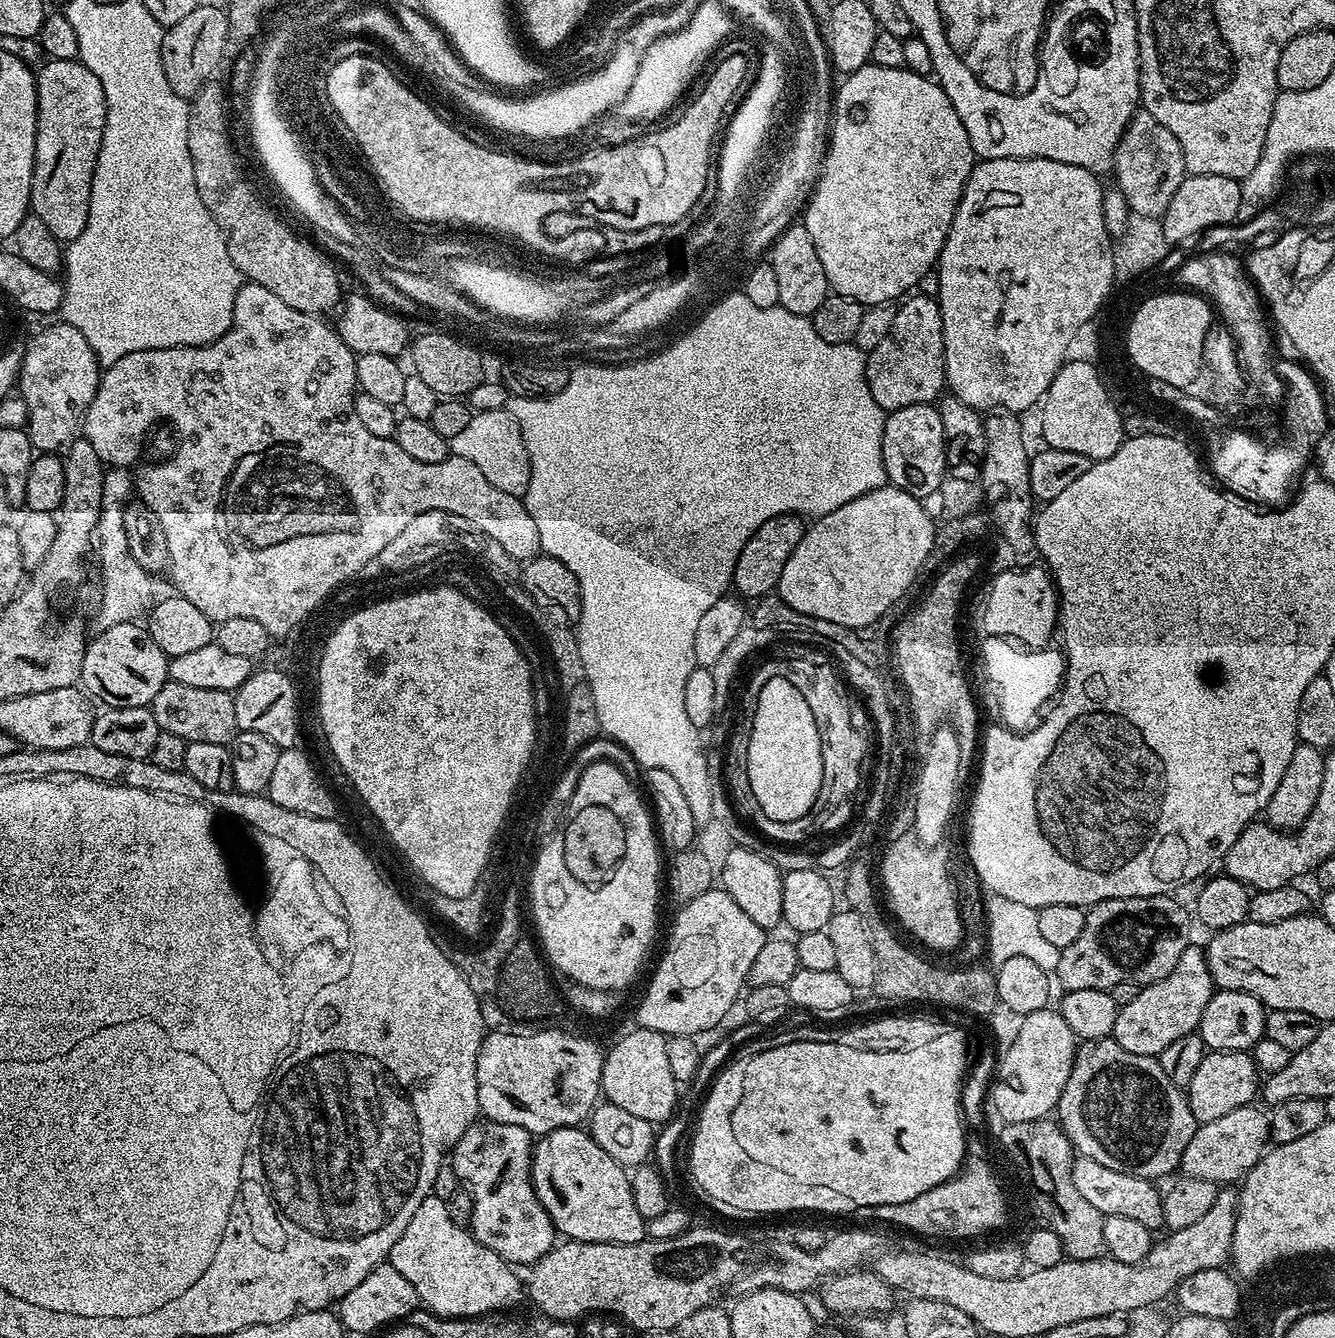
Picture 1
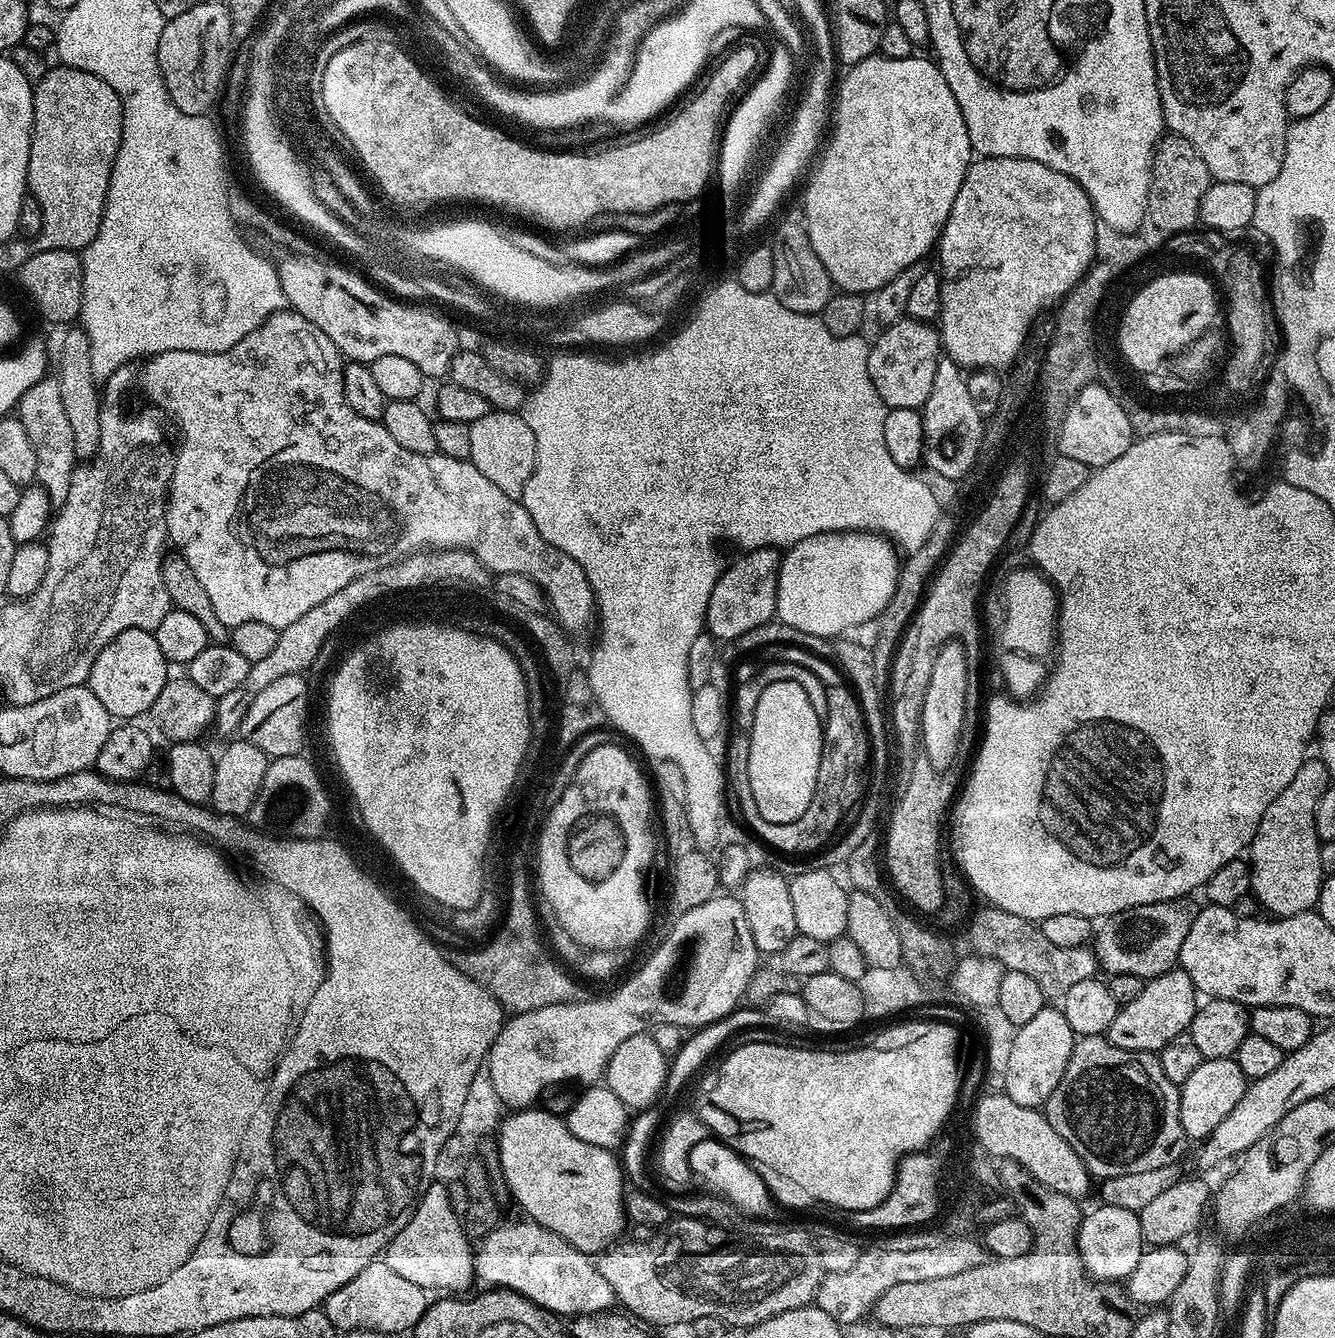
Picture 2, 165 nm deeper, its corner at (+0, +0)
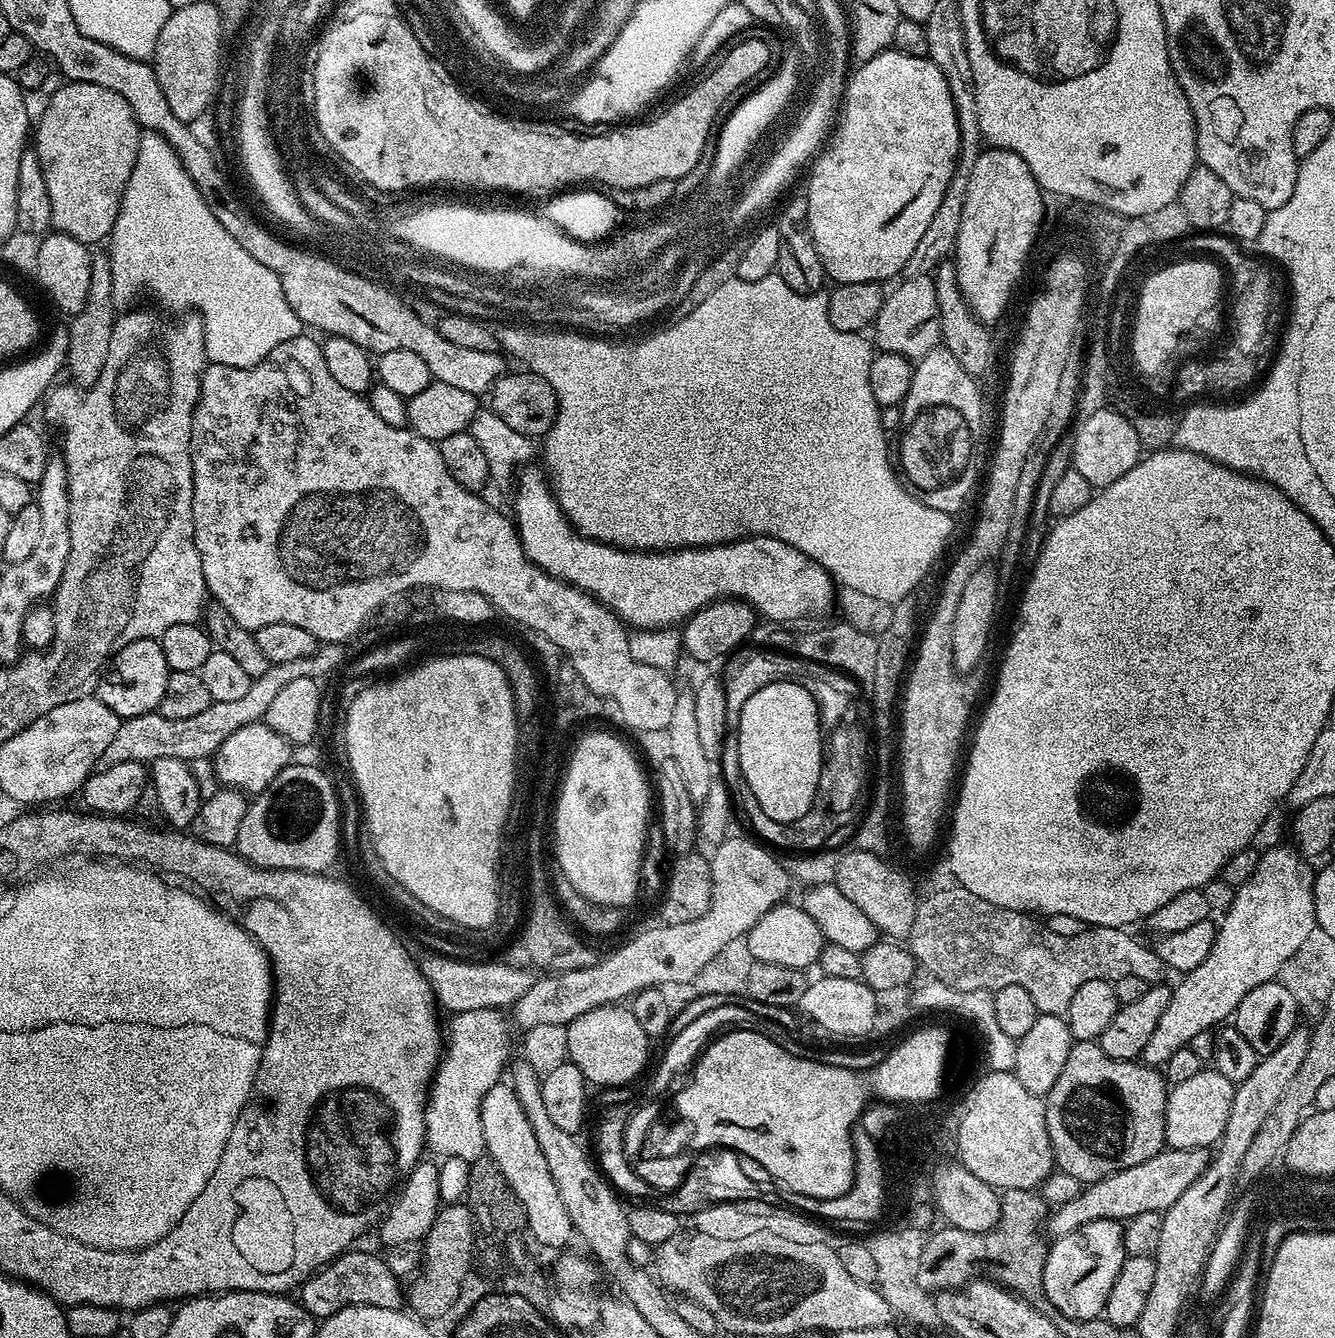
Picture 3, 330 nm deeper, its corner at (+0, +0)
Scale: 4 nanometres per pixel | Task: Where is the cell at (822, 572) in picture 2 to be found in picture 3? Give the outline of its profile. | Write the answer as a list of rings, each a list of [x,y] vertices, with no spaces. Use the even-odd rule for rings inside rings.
[[[524,466],[519,469],[520,485],[516,488],[516,516],[514,515],[516,531],[520,533],[520,542],[528,560],[554,578],[588,592],[633,629],[659,630],[683,625],[698,609],[725,598],[751,604],[768,622],[800,622],[803,621],[800,620],[803,616],[820,616],[832,608],[832,575],[818,562],[802,554],[799,548],[778,538],[745,536],[743,540],[731,540],[729,544],[671,550],[629,550],[586,538],[568,523],[568,517],[552,495],[545,469],[540,466],[532,467]]]

